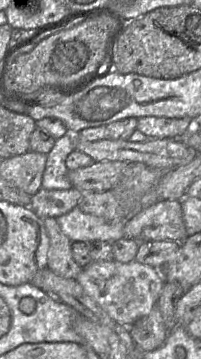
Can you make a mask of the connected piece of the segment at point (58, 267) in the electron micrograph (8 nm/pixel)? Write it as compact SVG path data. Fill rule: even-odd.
M48 217L43 222L50 241L47 267L60 277L76 280L82 267L73 259L72 241L62 232L55 218Z

